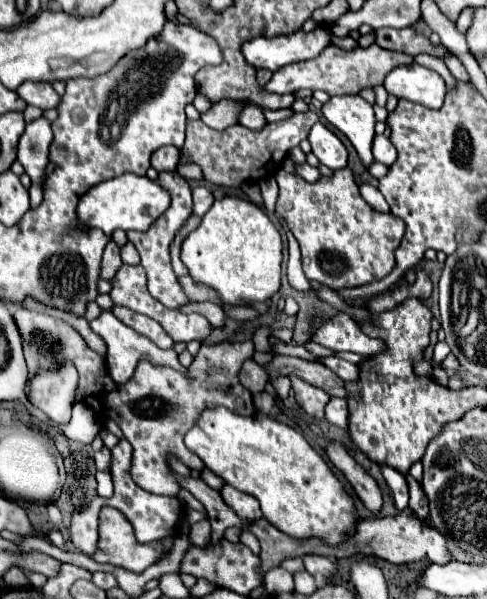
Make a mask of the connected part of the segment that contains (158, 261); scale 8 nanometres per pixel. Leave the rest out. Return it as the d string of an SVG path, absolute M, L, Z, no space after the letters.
M160 173L158 183L160 183L160 185L170 193L170 197L172 197L170 209L166 209L166 213L162 213L162 217L158 217L158 219L154 221L154 225L150 225L148 231L144 231L144 233L130 231L130 233L128 233L128 239L134 243L134 247L138 249L140 257L142 257L142 267L146 269L146 275L148 275L148 289L150 289L150 293L152 293L160 303L164 303L164 305L168 305L168 307L172 307L172 309L178 309L178 307L182 307L182 305L186 305L186 303L190 303L190 301L188 301L184 289L180 287L178 277L176 277L174 271L172 271L172 263L170 263L170 243L172 243L176 231L186 223L186 219L188 219L190 213L192 213L192 191L190 191L188 183L186 183L186 179L182 179L182 177L176 175L176 173Z

